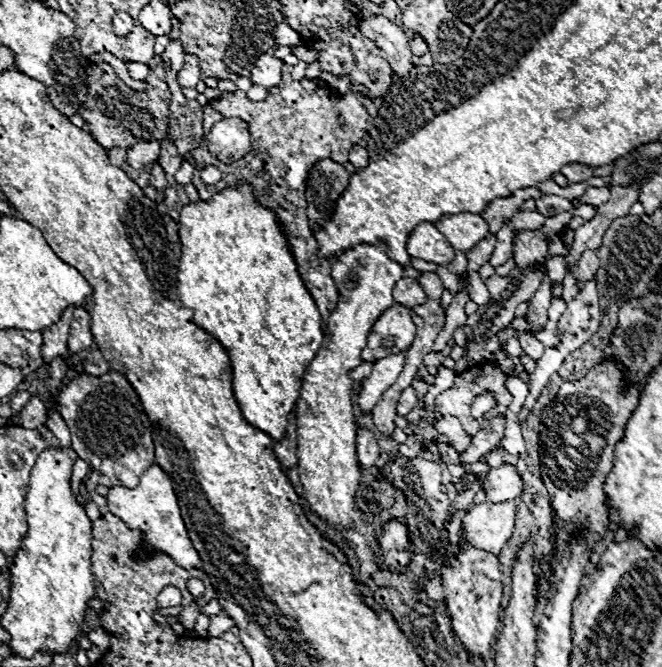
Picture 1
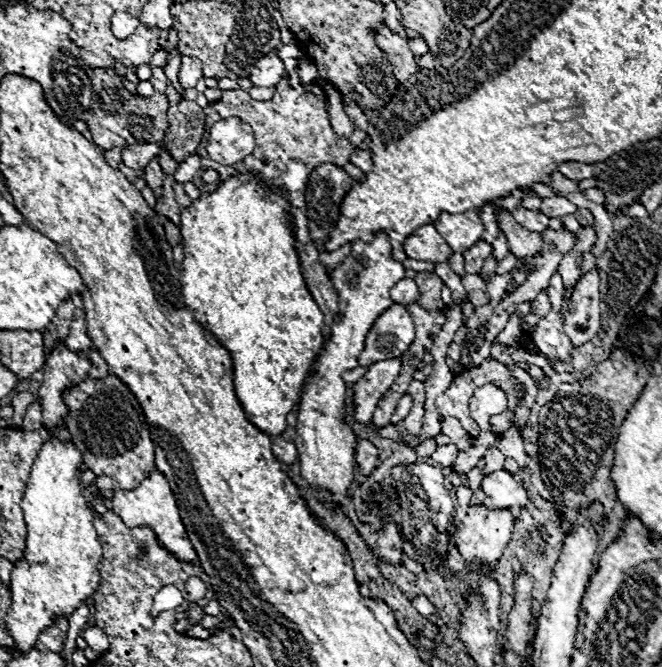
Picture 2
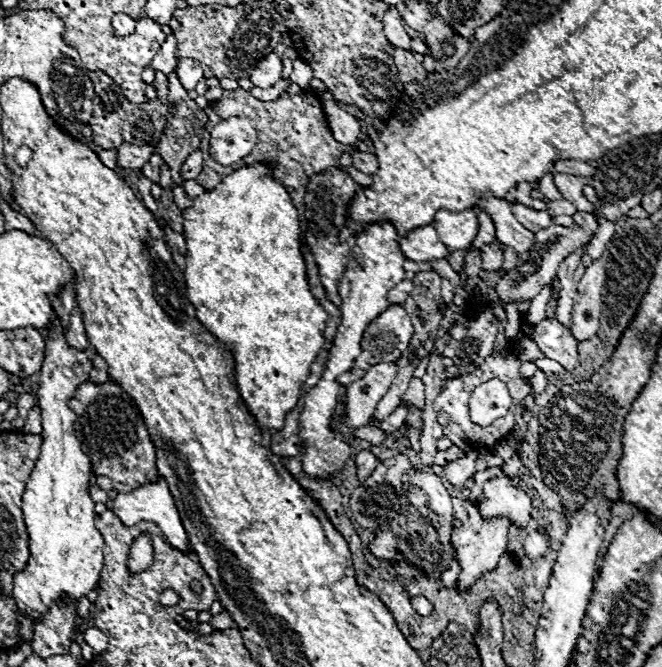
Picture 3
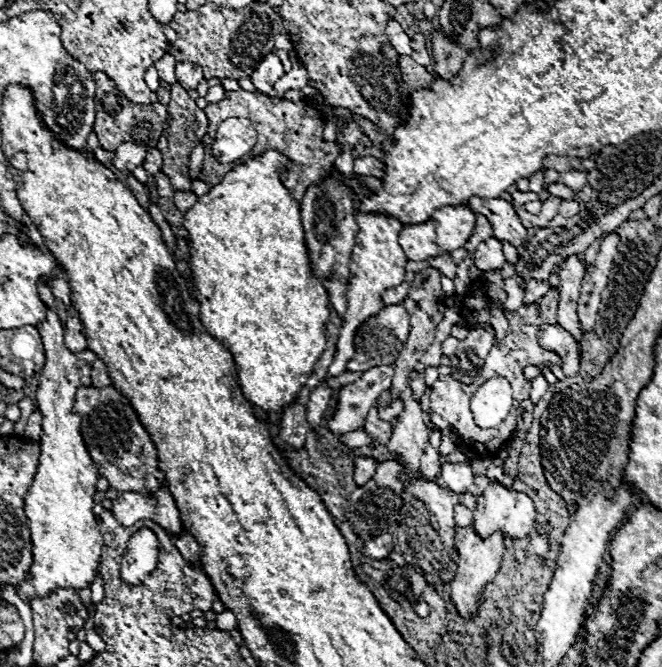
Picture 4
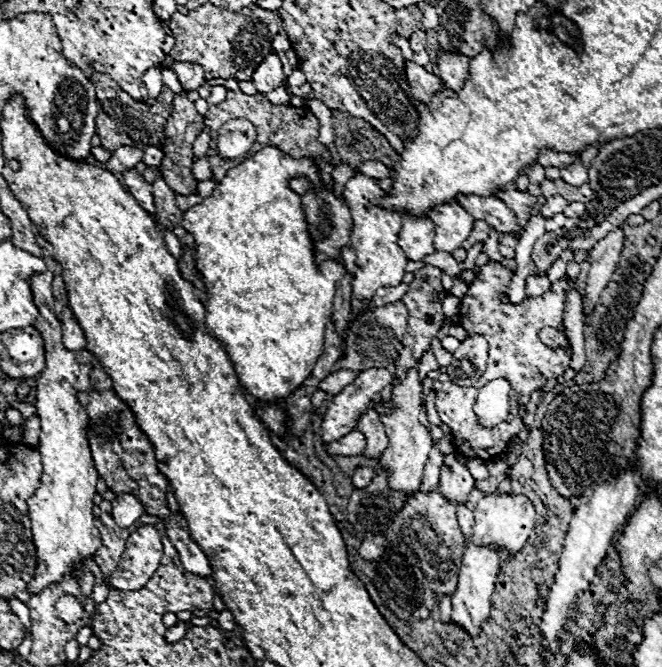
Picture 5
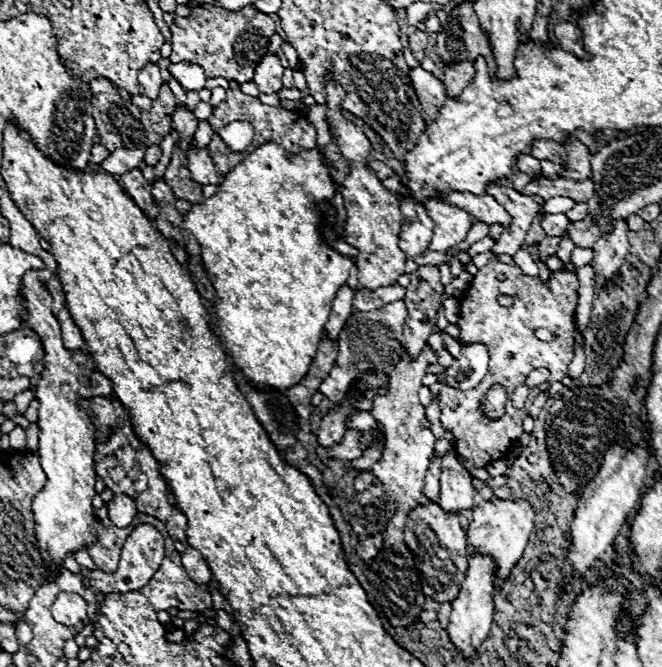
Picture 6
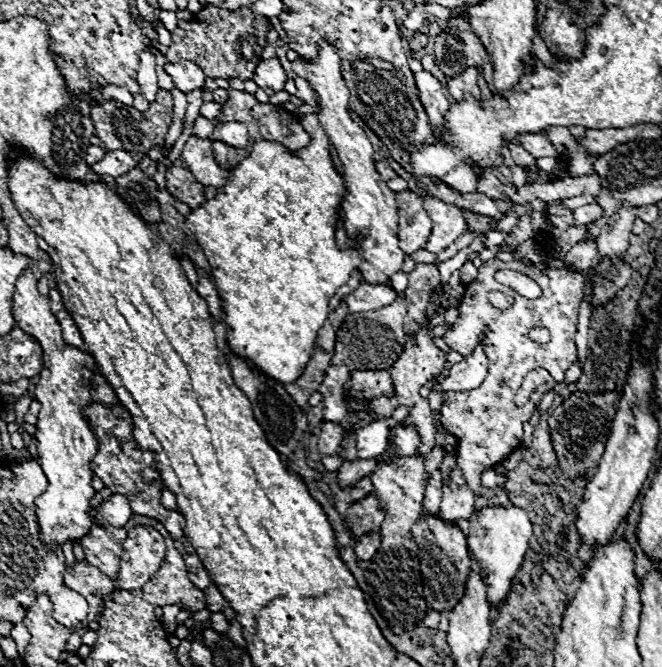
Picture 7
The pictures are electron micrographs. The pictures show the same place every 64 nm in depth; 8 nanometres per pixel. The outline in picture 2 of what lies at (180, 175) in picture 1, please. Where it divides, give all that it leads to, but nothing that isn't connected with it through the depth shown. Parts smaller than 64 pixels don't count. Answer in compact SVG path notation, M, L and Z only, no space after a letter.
M190 154L190 156L178 166L178 170L176 170L176 174L174 174L174 180L186 184L186 182L190 182L190 180L194 178L194 174L196 174L200 168L202 168L202 166L200 166L200 158L198 158L196 154Z

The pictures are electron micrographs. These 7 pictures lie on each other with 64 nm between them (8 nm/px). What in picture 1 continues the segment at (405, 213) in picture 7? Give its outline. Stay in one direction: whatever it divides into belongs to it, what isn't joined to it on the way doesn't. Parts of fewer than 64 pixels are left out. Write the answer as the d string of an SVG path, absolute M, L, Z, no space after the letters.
M418 224L406 244L406 250L410 256L434 264L448 264L454 260L454 248L446 244L446 238L434 224Z

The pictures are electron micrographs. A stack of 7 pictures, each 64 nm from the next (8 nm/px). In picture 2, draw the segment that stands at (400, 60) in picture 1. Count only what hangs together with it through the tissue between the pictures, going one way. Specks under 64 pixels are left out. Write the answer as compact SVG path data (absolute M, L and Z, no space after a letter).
M382 22L382 26L376 30L376 40L382 52L386 52L386 56L390 58L394 74L400 82L406 82L412 74L420 72L420 66L414 62L414 54L408 48L408 38L400 38Z

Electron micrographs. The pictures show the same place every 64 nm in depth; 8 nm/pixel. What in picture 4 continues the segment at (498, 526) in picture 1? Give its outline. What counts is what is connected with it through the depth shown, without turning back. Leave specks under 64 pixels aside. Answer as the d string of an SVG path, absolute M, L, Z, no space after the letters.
M472 524L468 528L460 528L458 526L456 546L458 546L460 558L458 558L458 570L456 570L456 576L454 576L454 582L452 582L452 602L454 602L456 610L462 616L470 616L472 612L476 612L476 602L480 598L482 586L488 584L494 578L494 574L498 572L498 568L500 568L502 554L506 552L504 534L502 532L494 532L494 534L486 536L486 538L482 538L482 536L476 534Z

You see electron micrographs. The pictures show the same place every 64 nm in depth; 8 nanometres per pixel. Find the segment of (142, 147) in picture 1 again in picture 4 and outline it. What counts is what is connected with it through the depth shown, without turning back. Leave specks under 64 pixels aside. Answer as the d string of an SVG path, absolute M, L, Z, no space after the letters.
M122 144L114 154L114 160L112 164L118 168L118 170L134 170L138 168L144 160L146 160L146 150L148 148L142 148L142 146L136 146L136 144Z

